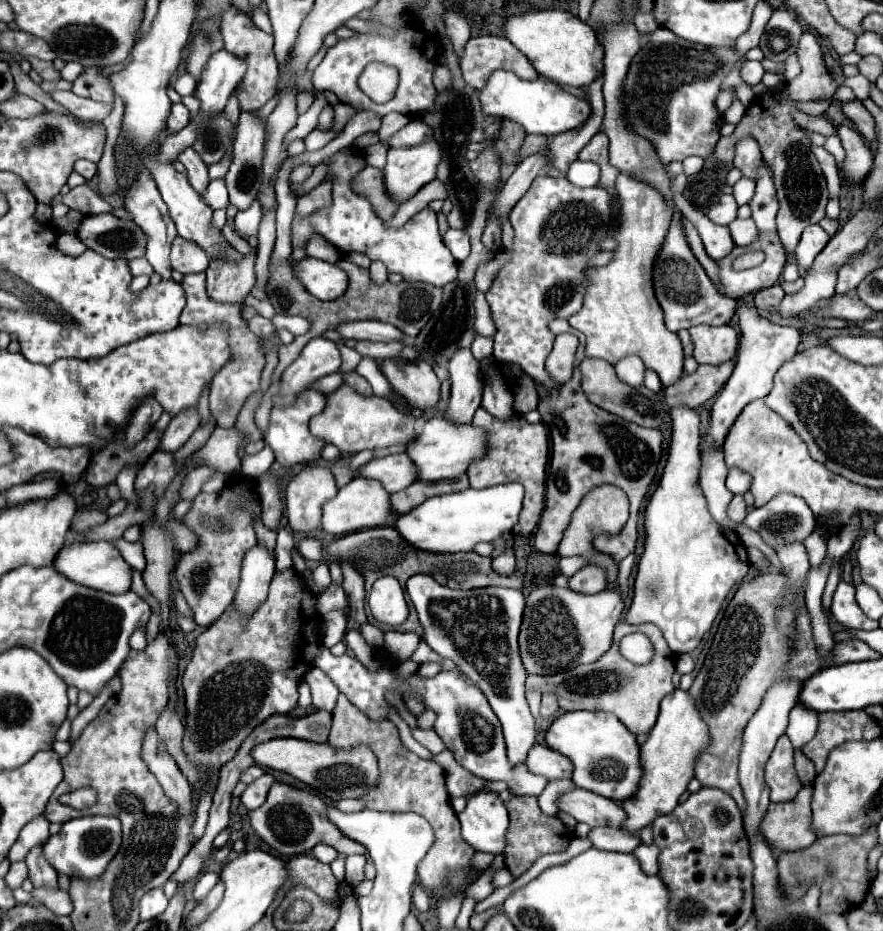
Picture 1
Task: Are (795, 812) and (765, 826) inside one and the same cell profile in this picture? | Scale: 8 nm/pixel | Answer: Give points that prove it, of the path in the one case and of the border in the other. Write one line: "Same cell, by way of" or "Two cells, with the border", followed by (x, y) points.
Same cell, by way of (778, 819)

